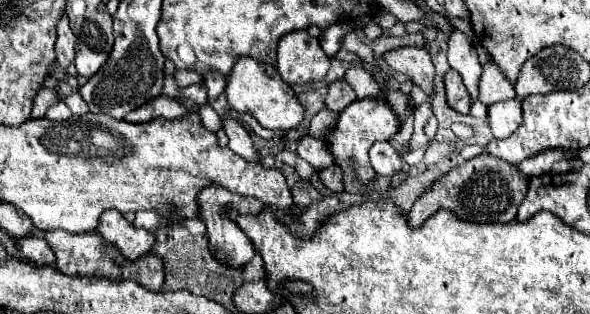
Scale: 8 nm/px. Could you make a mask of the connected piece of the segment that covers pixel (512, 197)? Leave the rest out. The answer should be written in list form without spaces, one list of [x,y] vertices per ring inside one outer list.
[[[482,153],[470,161],[464,161],[448,175],[438,179],[408,211],[406,219],[410,227],[420,227],[430,215],[440,209],[452,211],[462,221],[472,223],[510,223],[516,219],[516,211],[528,191],[528,177],[518,173],[506,161],[500,161],[488,153]]]

